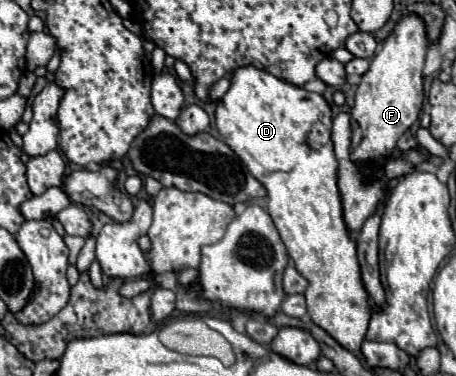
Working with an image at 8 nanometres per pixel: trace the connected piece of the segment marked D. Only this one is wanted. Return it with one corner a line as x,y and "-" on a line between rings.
253,64
237,68
229,82
229,90
215,108
215,126
223,136
223,142
243,160
247,170
267,190
267,212
291,260
295,262
295,268
309,280
305,298
313,324
321,326
343,348
355,352
361,358
359,346
367,332
371,304
365,288
361,286
355,242
349,238
343,222
337,190
337,160
331,142
331,106
323,100
323,96
275,78
273,74
267,74
263,68

